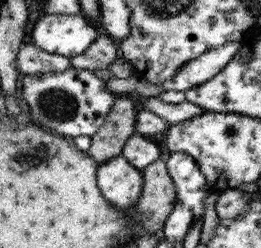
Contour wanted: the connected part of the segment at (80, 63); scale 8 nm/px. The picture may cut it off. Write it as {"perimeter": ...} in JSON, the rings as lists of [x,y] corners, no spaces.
{"perimeter":[[[104,32],[87,52],[71,59],[71,62],[75,68],[89,71],[109,69],[120,56],[117,43],[114,37]]]}

